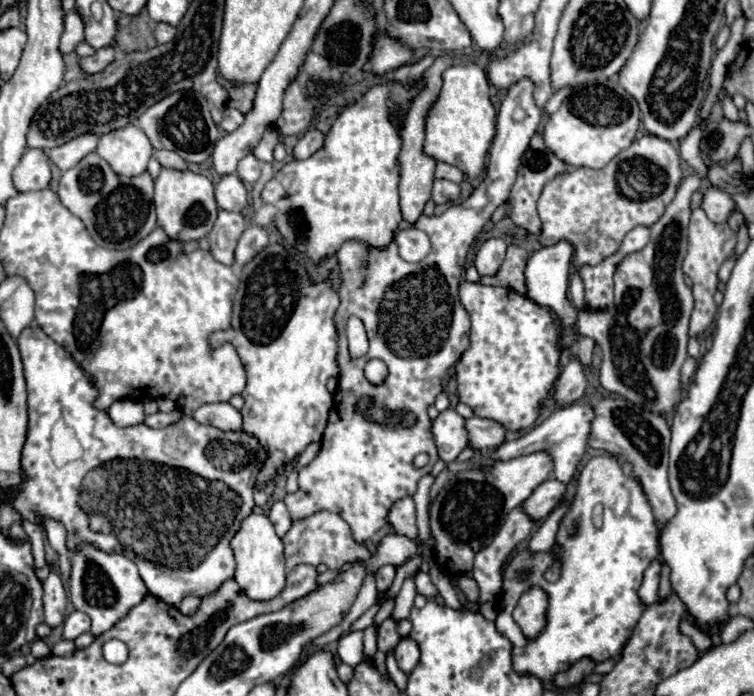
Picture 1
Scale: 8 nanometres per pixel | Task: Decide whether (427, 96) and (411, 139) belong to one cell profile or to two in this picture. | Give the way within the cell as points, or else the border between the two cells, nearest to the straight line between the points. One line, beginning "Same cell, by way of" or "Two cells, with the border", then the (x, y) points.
Same cell, by way of (414, 118)

